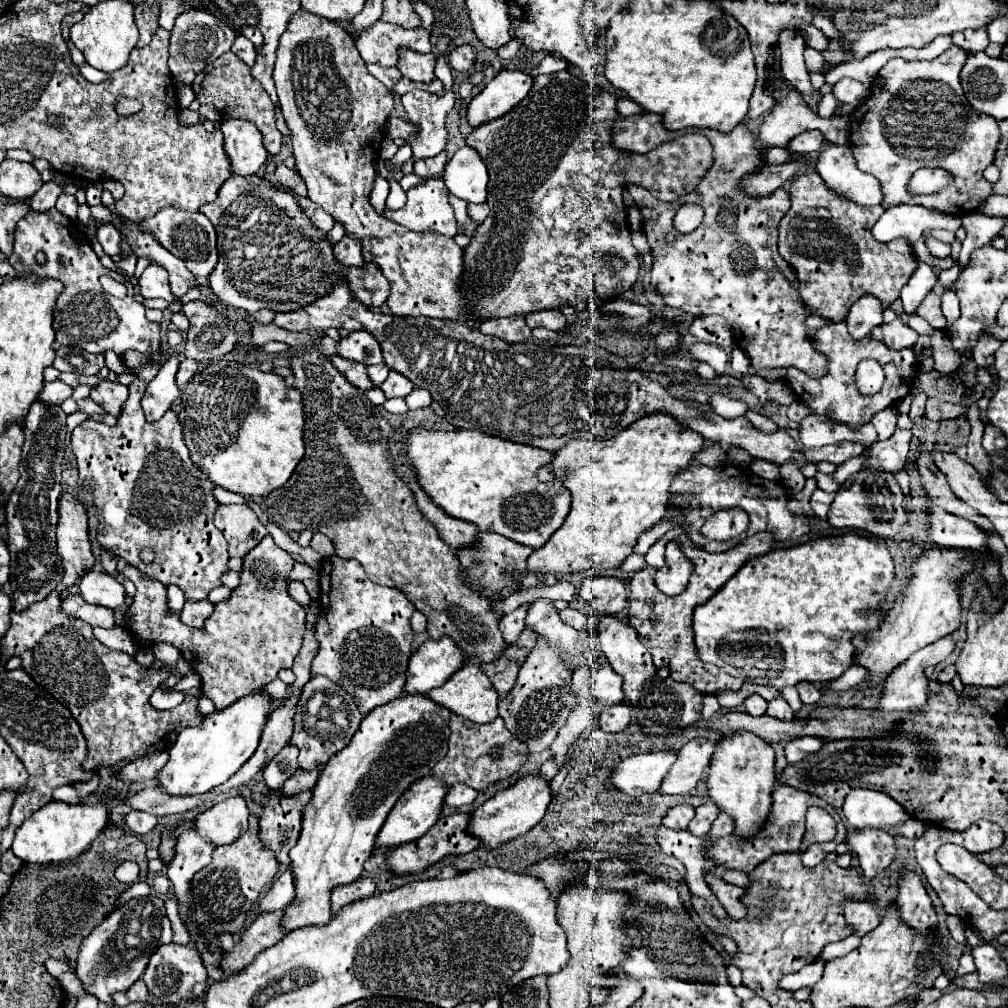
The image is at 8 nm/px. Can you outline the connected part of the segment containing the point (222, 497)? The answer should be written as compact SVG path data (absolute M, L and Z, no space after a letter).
M216 486L213 492L215 499L219 502L219 504L246 504L248 498L245 498L241 494L229 492L224 490L223 488Z

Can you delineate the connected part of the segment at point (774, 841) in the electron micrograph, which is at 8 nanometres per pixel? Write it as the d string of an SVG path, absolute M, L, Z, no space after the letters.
M779 784L775 788L775 792L773 792L773 808L771 808L769 820L767 820L765 828L761 830L759 836L755 836L753 840L747 840L747 842L739 842L731 834L731 836L725 836L725 838L721 838L717 842L705 842L705 846L707 846L705 856L717 860L725 868L735 868L735 870L749 872L749 870L755 870L757 864L761 864L767 856L785 854L785 852L799 852L799 844L801 844L803 830L805 830L805 812L807 812L809 806L821 806L823 810L827 810L839 822L839 830L843 828L839 814L825 800L821 800L821 798L817 798L813 794L805 794L803 790L793 790L791 786Z

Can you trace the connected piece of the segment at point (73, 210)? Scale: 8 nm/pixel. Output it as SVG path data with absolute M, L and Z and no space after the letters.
M61 194L59 196L59 200L57 200L57 210L61 212L61 214L65 214L67 218L71 218L71 220L77 220L77 200L75 200L75 196L67 196L67 194Z

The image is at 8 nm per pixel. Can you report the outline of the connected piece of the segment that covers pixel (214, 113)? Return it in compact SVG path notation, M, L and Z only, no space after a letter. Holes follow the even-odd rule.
M225 52L223 56L219 56L213 64L205 66L205 70L201 70L193 82L193 92L201 104L199 114L211 122L223 122L227 118L243 118L253 122L265 140L265 148L271 156L275 156L281 148L281 132L275 128L275 114L273 114L273 102L269 98L269 94L259 86L259 82L251 76L249 66L235 56L233 52ZM231 108L241 108L241 110L231 110Z

